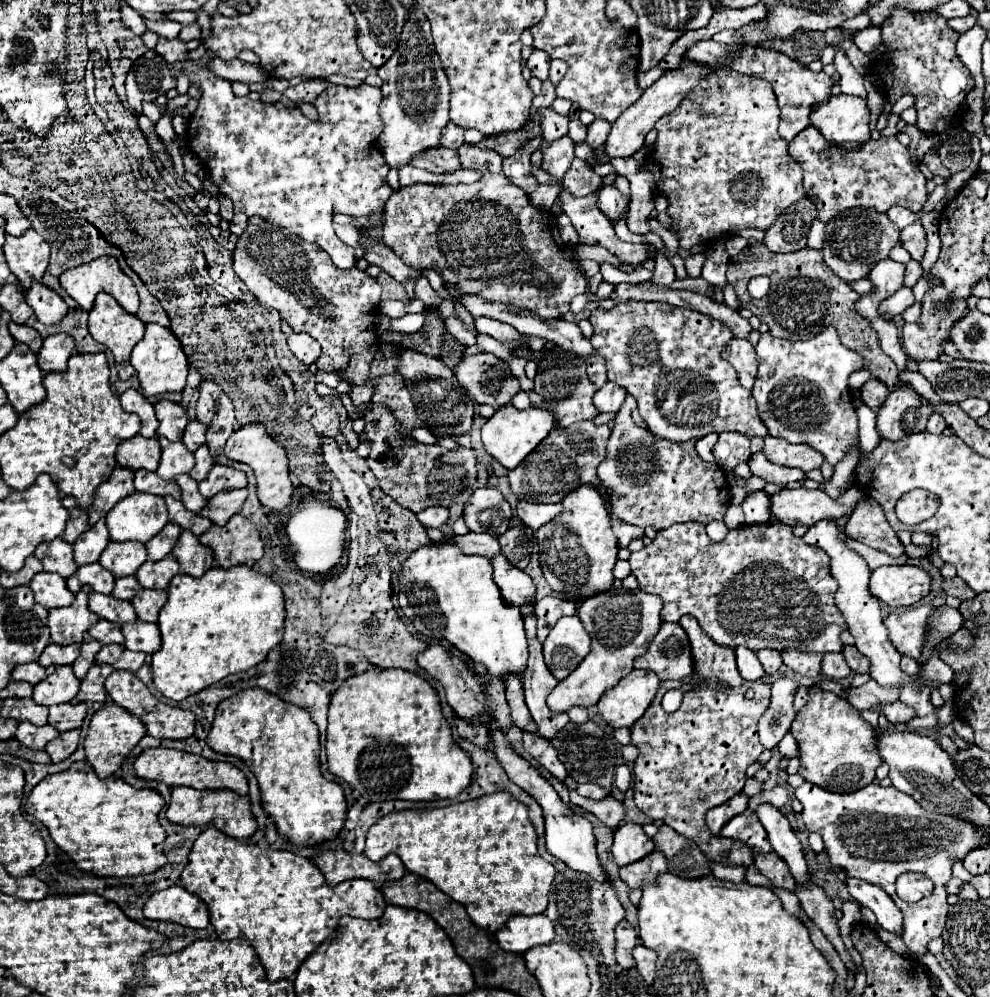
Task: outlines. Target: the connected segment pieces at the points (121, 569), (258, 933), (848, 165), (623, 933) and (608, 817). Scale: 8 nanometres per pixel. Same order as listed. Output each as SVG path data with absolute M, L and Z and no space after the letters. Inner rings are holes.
M110 541L100 555L100 565L114 573L114 577L134 575L136 569L146 561L144 543L116 543Z
M208 825L200 837L196 839L190 855L188 865L180 875L182 887L194 895L198 895L210 909L210 923L216 929L220 939L246 939L260 961L266 967L268 979L278 981L292 977L304 959L316 951L316 947L336 931L336 923L344 915L362 917L362 919L376 919L382 915L386 901L380 889L368 879L352 879L338 885L330 885L322 871L306 857L294 855L292 851L278 851L278 849L262 849L254 843L236 841L216 827Z
M806 127L792 139L788 145L790 157L802 167L804 171L804 191L810 197L816 197L818 219L830 223L840 215L840 211L852 207L872 207L880 213L886 213L890 207L900 205L910 211L920 211L928 199L926 179L920 169L910 163L908 149L892 137L870 139L862 143L860 149L842 149L834 143L828 143L816 127ZM824 143L824 149L822 149Z
M626 919L620 921L616 927L616 961L620 967L624 969L634 967L632 949L636 947L636 941L638 941L636 929Z
M570 789L570 801L590 813L594 813L606 827L610 829L616 829L622 819L624 819L624 803L618 801L616 797L606 797L606 799L600 799L600 801L594 801L594 799L588 799L588 797L582 797L578 795L576 789Z

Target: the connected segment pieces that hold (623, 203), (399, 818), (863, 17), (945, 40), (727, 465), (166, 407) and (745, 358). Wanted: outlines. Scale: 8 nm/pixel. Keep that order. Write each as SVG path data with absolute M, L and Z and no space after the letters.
M602 187L598 195L598 205L600 211L608 215L608 219L614 223L620 217L620 213L628 207L628 197L624 197L616 187Z
M508 793L482 795L480 799L440 809L406 809L388 813L370 827L366 835L364 855L372 861L380 861L388 853L396 853L408 871L432 881L440 891L462 903L472 921L492 933L504 927L504 923L512 915L544 913L548 891L556 875L554 865L538 855L536 831L532 821L528 819L528 807L516 803L516 799L512 799L512 795Z
M861 13L855 18L844 21L844 23L840 25L841 29L844 29L844 33L856 33L869 26L870 18L866 13Z
M894 11L888 23L882 27L882 39L888 43L888 51L880 57L880 63L888 67L888 75L884 69L872 69L878 75L878 85L888 89L888 99L894 103L902 93L912 93L916 97L917 127L926 133L938 133L958 121L964 97L974 87L974 79L970 71L964 67L960 57L956 55L956 41L960 33L956 33L946 19L928 13L910 13L910 11Z
M720 433L718 443L714 445L712 453L716 457L716 463L724 471L730 471L738 463L750 459L750 455L752 455L750 439L744 435L736 435L736 433Z
M168 399L158 401L154 407L156 407L156 417L160 421L156 437L166 437L170 441L180 441L182 433L186 429L186 423L188 423L184 407L180 403L172 403Z
M732 337L732 341L722 351L722 357L736 369L742 387L752 389L754 379L756 379L758 361L756 361L756 353L754 353L754 347L750 345L750 341Z

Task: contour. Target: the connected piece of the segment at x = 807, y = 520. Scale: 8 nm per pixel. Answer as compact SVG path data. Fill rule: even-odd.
M806 487L798 489L782 489L780 493L770 497L770 511L776 515L782 523L794 527L794 525L814 525L822 519L844 519L856 503L860 501L862 493L858 487L850 487L844 495L838 499L828 497L824 491L816 489L810 491Z

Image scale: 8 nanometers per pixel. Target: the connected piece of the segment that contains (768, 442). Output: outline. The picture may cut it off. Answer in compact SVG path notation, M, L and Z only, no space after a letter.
M772 435L764 437L764 455L768 461L784 467L798 467L804 473L812 469L820 469L824 463L824 455L808 445L792 445L784 439L776 439Z

